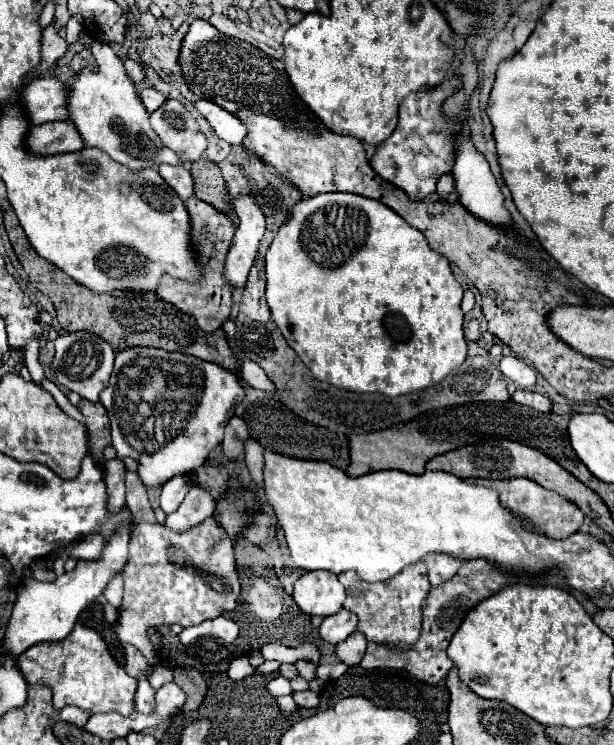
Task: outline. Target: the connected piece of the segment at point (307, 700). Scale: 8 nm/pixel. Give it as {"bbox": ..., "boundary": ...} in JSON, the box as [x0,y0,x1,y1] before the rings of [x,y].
{"bbox":[291,690,319,708],"boundary":[[[305,690],[305,692],[293,692],[291,694],[295,704],[299,708],[317,708],[319,704],[319,694],[317,692],[311,692],[311,690]]]}

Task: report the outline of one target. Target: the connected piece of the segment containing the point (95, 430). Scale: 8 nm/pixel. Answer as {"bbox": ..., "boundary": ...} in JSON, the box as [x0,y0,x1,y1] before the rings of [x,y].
{"bbox":[79,400,111,462],"boundary":[[[81,400],[79,410],[83,412],[85,420],[87,420],[87,428],[91,434],[91,444],[93,444],[93,458],[99,462],[101,450],[111,444],[111,434],[109,434],[109,418],[107,418],[107,410],[103,408],[101,402],[91,404],[87,400]]]}

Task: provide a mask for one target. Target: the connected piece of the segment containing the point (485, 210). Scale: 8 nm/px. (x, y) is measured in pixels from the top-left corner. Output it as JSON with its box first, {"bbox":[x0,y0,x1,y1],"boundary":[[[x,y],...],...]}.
{"bbox":[453,142,511,226],"boundary":[[[465,142],[463,150],[457,150],[457,158],[455,158],[455,166],[453,166],[453,178],[455,178],[455,190],[459,192],[459,202],[465,204],[465,208],[469,212],[473,212],[475,216],[491,222],[491,224],[499,224],[499,226],[509,226],[511,214],[505,208],[505,198],[489,170],[487,160],[475,150],[473,142]]]}

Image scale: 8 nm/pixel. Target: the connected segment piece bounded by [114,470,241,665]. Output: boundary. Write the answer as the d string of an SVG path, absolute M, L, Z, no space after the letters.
M127 470L125 484L127 506L131 508L135 528L131 530L127 564L121 572L125 596L114 630L121 642L137 646L149 664L154 665L160 656L148 637L151 628L163 624L181 624L187 628L231 612L237 606L241 584L233 558L233 542L223 536L213 518L207 518L189 532L171 532L157 522L139 474Z

